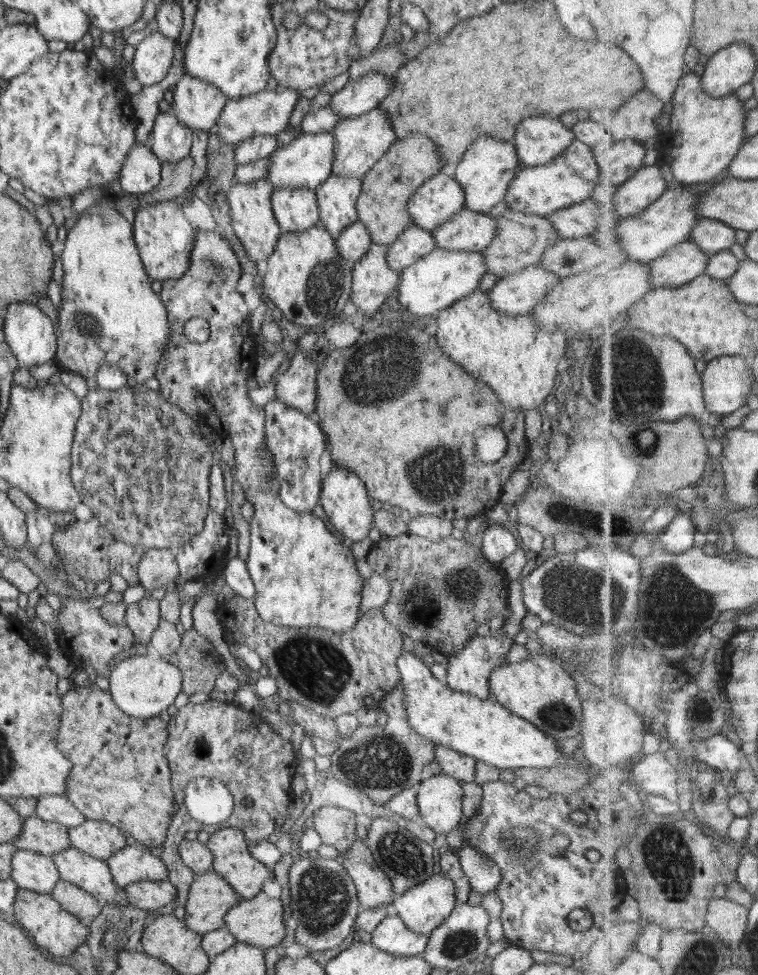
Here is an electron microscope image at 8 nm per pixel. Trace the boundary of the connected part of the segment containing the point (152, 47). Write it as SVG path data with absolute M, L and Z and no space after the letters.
M160 32L152 33L140 41L131 65L141 85L151 86L164 80L172 66L176 42L176 39Z

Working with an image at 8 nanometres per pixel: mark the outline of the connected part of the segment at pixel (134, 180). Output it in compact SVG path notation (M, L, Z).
M135 140L118 180L125 193L141 196L154 190L160 182L161 162L148 148L139 144Z

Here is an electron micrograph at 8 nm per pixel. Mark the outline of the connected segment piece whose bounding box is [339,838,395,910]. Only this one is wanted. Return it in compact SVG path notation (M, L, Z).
M356 838L355 842L339 857L352 878L361 909L376 910L393 902L392 883L385 872L378 868L367 844Z

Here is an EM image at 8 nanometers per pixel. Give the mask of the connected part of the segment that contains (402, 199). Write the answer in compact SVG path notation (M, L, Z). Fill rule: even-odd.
M420 134L396 141L378 162L362 177L357 205L357 221L368 232L372 243L390 245L395 236L412 224L406 204L412 193L442 169L442 158L436 154L436 146Z

